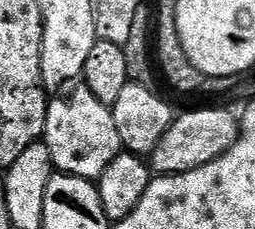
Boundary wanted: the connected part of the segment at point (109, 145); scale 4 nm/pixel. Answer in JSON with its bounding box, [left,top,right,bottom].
[42,83,122,182]

